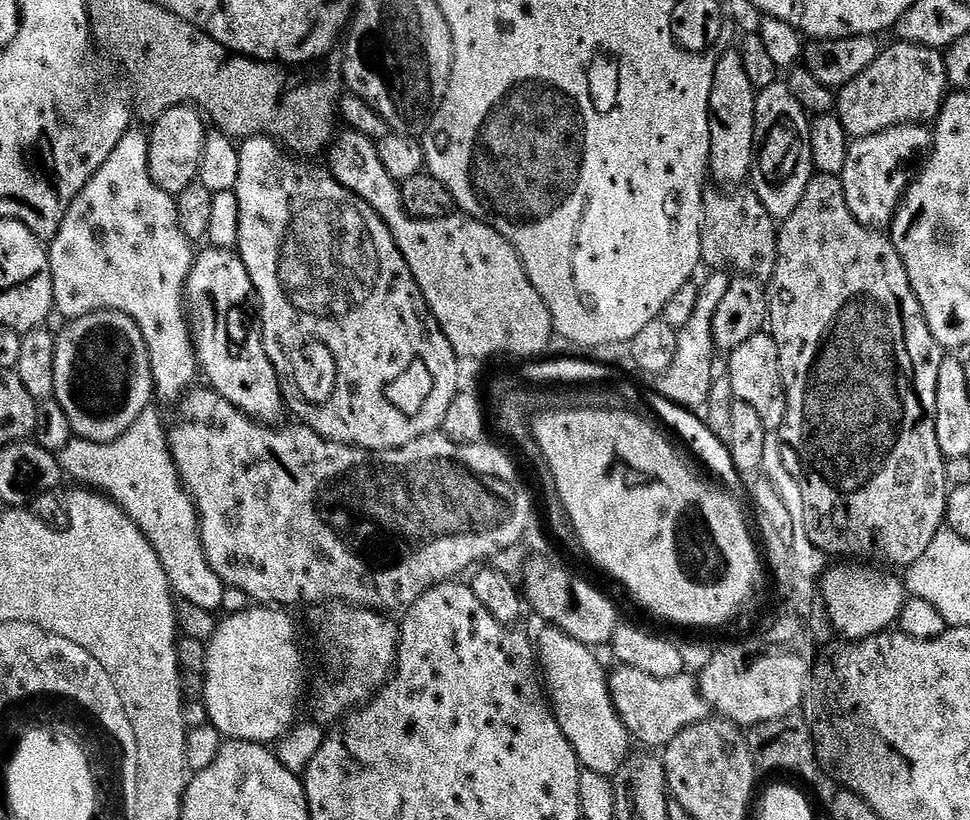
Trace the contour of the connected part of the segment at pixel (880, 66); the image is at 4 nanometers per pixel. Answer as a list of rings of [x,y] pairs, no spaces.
[[[896,42],[893,48],[885,47],[880,57],[866,70],[862,70],[858,78],[854,78],[854,82],[858,82],[858,79],[862,80],[862,88],[870,88],[870,92],[872,88],[884,88],[884,102],[862,104],[862,106],[884,106],[884,125],[888,128],[935,121],[940,115],[938,102],[945,102],[946,97],[941,92],[936,96],[934,88],[940,84],[940,80],[942,86],[950,86],[948,75],[942,74],[942,67],[938,68],[943,64],[934,64],[935,52],[937,52],[935,48],[903,42]]]

